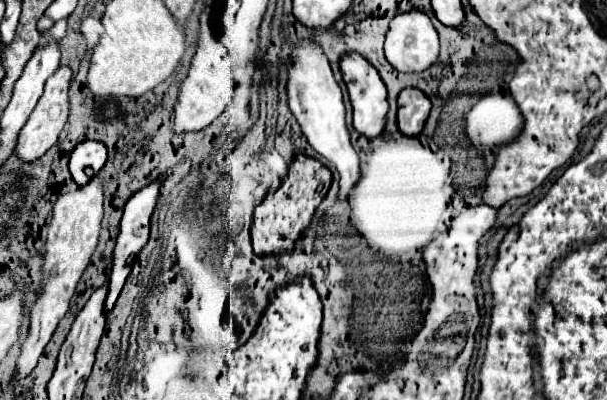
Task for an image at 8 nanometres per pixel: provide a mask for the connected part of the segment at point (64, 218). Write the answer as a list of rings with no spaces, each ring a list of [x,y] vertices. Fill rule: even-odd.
[[[94,177],[94,181],[86,183],[84,187],[74,187],[72,191],[58,197],[54,209],[52,209],[52,223],[48,229],[48,239],[44,245],[44,291],[38,295],[38,301],[30,307],[30,333],[22,347],[22,355],[16,363],[20,375],[28,375],[46,343],[50,341],[52,333],[56,331],[60,319],[66,315],[70,299],[76,291],[76,285],[84,273],[84,269],[90,263],[90,257],[98,245],[100,237],[100,225],[104,219],[104,181],[102,177]]]

